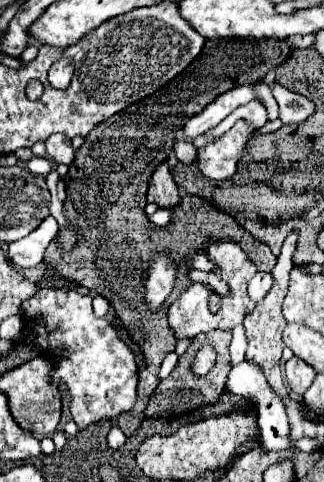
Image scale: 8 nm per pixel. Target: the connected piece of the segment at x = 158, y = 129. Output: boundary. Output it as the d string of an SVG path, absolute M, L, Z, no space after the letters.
M210 39L210 41L206 41L200 57L182 75L178 75L170 85L166 85L164 89L146 97L144 101L134 103L128 109L112 115L104 123L100 123L92 133L88 133L84 139L84 145L76 151L74 161L68 167L68 173L64 177L66 191L68 191L68 197L64 201L64 215L68 217L68 223L84 237L84 259L64 255L56 249L56 243L52 243L46 249L44 263L46 263L48 275L56 275L56 277L74 281L74 283L84 285L92 291L98 291L102 297L106 297L110 301L110 305L116 309L116 315L124 323L126 331L130 333L134 343L140 345L140 349L146 357L146 371L144 371L144 375L140 375L140 383L138 383L138 401L132 407L132 411L120 415L120 419L118 419L118 427L128 437L138 429L140 421L144 419L144 409L148 405L148 399L160 381L158 371L160 371L162 359L166 357L166 353L170 353L176 347L176 343L174 343L176 333L172 331L172 327L168 325L168 319L166 319L168 305L164 305L164 309L158 313L150 313L146 309L146 303L144 303L146 269L148 269L148 261L150 261L152 253L168 251L168 255L174 253L176 259L182 261L182 259L188 259L188 257L202 253L204 251L204 239L208 239L208 235L216 235L216 239L232 239L234 243L240 243L240 247L244 247L244 253L248 255L248 259L252 259L252 263L256 263L258 271L272 271L272 267L276 265L276 257L272 255L268 245L256 241L228 213L218 211L210 203L208 203L208 229L206 229L206 209L204 209L206 199L202 199L202 197L192 201L192 215L190 213L180 215L180 225L174 225L174 231L156 231L154 225L150 223L148 215L144 213L144 199L146 199L148 181L150 181L156 165L166 161L166 157L170 155L174 141L182 137L180 129L182 129L182 123L186 123L186 119L200 113L218 95L222 95L222 93L226 93L238 85L254 85L254 83L262 81L266 77L266 73L280 67L290 57L290 53L292 53L292 47L280 39Z

